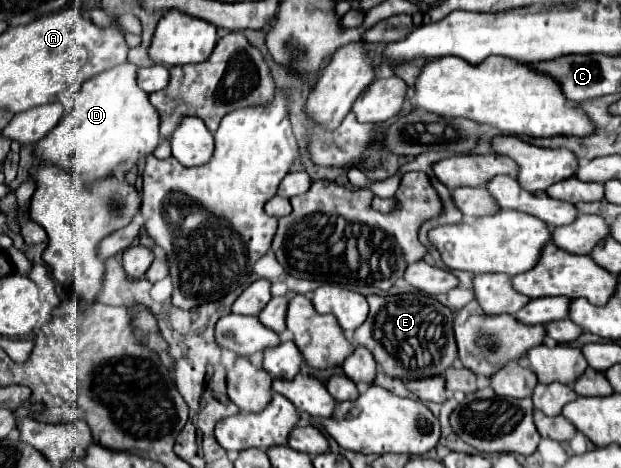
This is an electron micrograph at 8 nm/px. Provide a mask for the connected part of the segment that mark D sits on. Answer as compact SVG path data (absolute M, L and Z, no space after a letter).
M123 62L91 80L87 80L79 94L69 98L65 102L67 112L63 114L61 122L37 144L37 154L41 162L53 162L55 166L63 170L79 170L79 182L95 182L107 174L111 174L115 168L121 172L131 170L137 166L137 160L151 154L159 144L159 114L155 114L155 108L149 102L149 94L137 86L137 66L131 62Z

